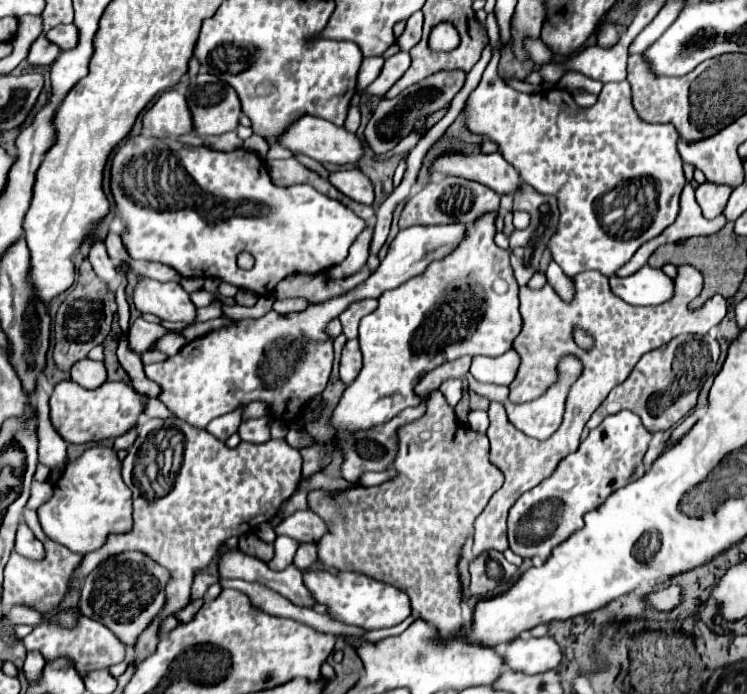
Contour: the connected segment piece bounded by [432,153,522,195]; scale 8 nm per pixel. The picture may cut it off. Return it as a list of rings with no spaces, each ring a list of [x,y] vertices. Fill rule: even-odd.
[[[500,153],[490,155],[474,155],[474,157],[462,157],[462,155],[442,155],[432,165],[434,171],[446,173],[446,175],[458,175],[470,181],[478,181],[498,195],[512,195],[520,187],[520,175],[518,171],[504,161]]]

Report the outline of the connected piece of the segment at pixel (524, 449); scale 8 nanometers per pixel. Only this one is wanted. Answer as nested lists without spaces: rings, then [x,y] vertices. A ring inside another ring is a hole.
[[[692,265],[678,267],[676,281],[676,297],[656,307],[632,307],[622,301],[618,295],[610,291],[608,277],[598,271],[584,271],[574,277],[576,281],[576,297],[572,303],[564,303],[550,285],[544,285],[538,291],[528,287],[520,287],[520,313],[524,319],[524,327],[520,335],[514,339],[514,349],[520,353],[522,363],[518,367],[516,379],[510,383],[510,401],[512,403],[528,403],[546,393],[550,385],[558,381],[558,363],[566,355],[576,355],[582,361],[582,373],[578,381],[570,387],[570,395],[565,403],[562,425],[558,431],[546,441],[538,441],[526,437],[518,431],[506,415],[502,403],[490,403],[488,417],[488,439],[490,439],[490,463],[496,465],[504,475],[504,485],[492,495],[486,509],[474,521],[474,545],[472,555],[478,557],[486,551],[508,549],[506,541],[506,517],[510,507],[518,501],[522,493],[538,485],[542,479],[554,473],[558,463],[578,449],[581,434],[590,419],[590,415],[600,407],[600,403],[608,397],[612,387],[622,383],[638,359],[664,345],[682,333],[698,333],[706,335],[714,325],[718,325],[726,315],[726,299],[710,297],[698,311],[690,311],[688,303],[696,299],[702,291],[702,275]],[[582,325],[594,337],[594,347],[590,351],[580,349],[572,339],[572,327]]]

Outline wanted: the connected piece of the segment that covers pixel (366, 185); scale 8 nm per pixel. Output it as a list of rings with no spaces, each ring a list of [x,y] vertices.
[[[360,169],[334,171],[328,179],[338,191],[348,195],[350,199],[364,205],[374,205],[374,185]]]

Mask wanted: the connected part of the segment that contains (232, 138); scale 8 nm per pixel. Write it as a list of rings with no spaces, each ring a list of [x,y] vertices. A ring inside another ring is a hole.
[[[232,131],[232,133],[222,133],[222,135],[216,135],[216,137],[206,137],[204,139],[204,145],[214,149],[214,151],[234,151],[238,147],[242,147],[242,139]]]

